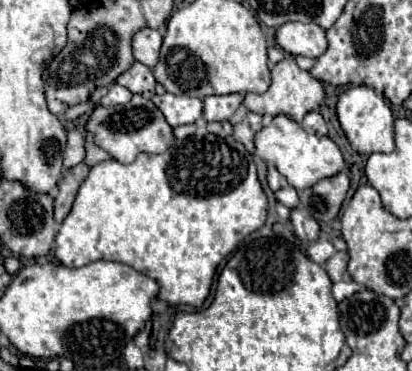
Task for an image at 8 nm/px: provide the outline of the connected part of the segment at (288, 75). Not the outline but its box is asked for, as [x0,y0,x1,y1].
[243,57,325,123]

